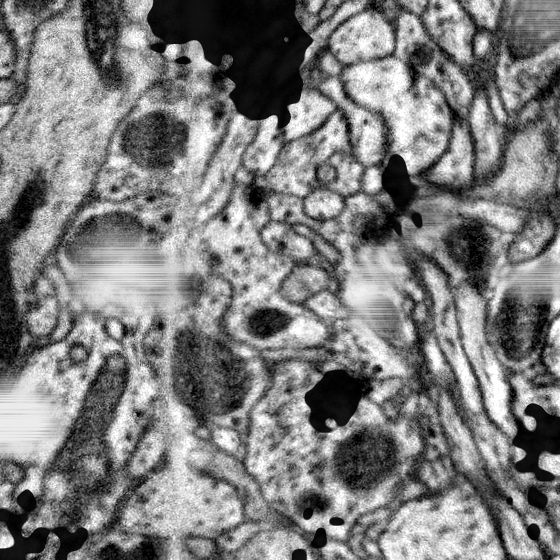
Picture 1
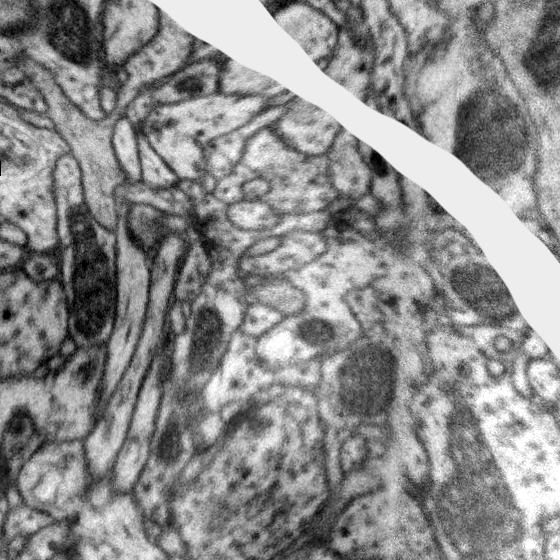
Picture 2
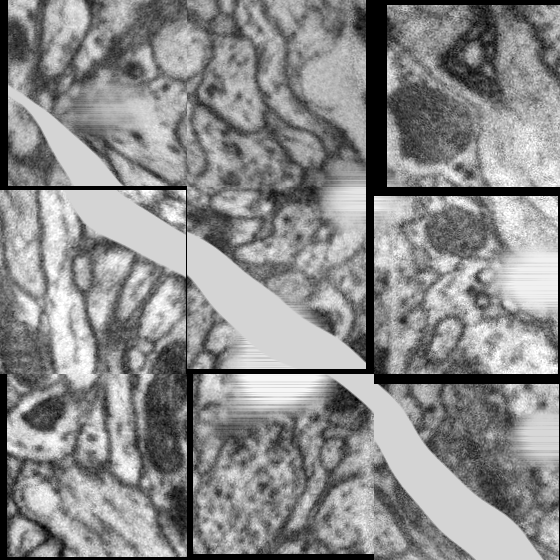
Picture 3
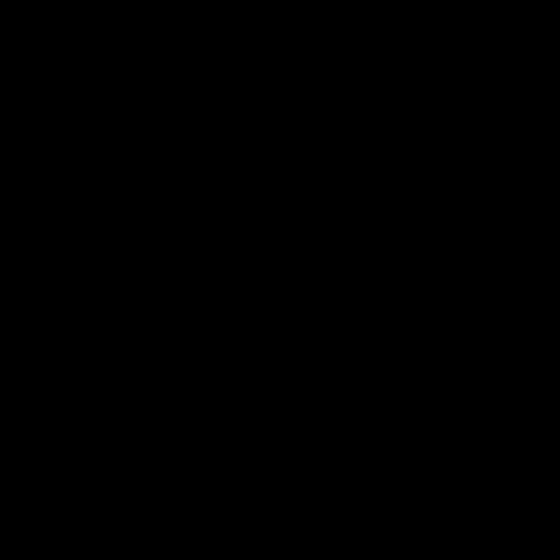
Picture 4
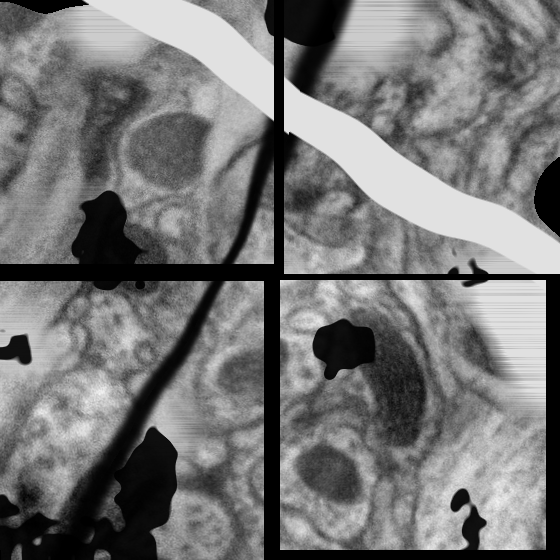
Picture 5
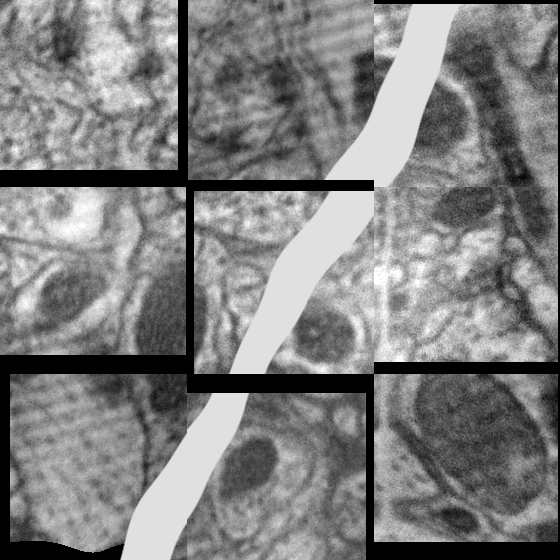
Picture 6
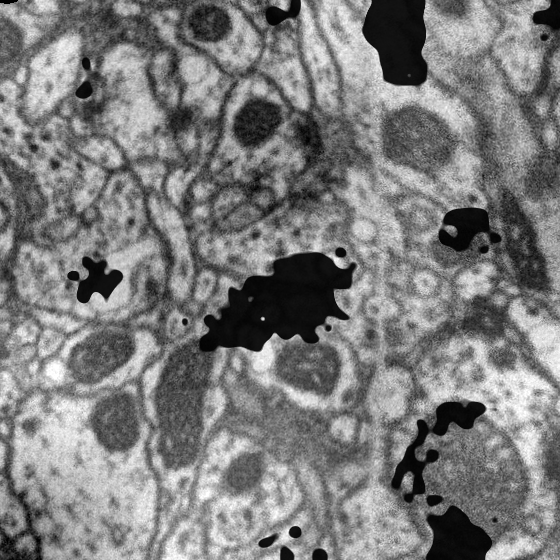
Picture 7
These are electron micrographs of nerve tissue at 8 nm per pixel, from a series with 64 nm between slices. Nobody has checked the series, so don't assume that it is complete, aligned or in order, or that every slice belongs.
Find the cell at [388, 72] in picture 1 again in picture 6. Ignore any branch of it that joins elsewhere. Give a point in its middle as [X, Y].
[113, 65]

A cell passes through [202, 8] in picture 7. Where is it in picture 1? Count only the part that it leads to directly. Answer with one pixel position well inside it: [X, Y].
[368, 35]

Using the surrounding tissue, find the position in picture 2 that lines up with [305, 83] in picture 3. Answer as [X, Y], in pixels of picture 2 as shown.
[412, 82]

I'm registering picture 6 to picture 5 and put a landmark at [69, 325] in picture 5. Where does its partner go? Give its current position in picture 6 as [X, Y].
[520, 263]

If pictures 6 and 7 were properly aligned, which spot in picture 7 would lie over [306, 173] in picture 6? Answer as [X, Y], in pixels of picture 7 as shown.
[334, 218]

